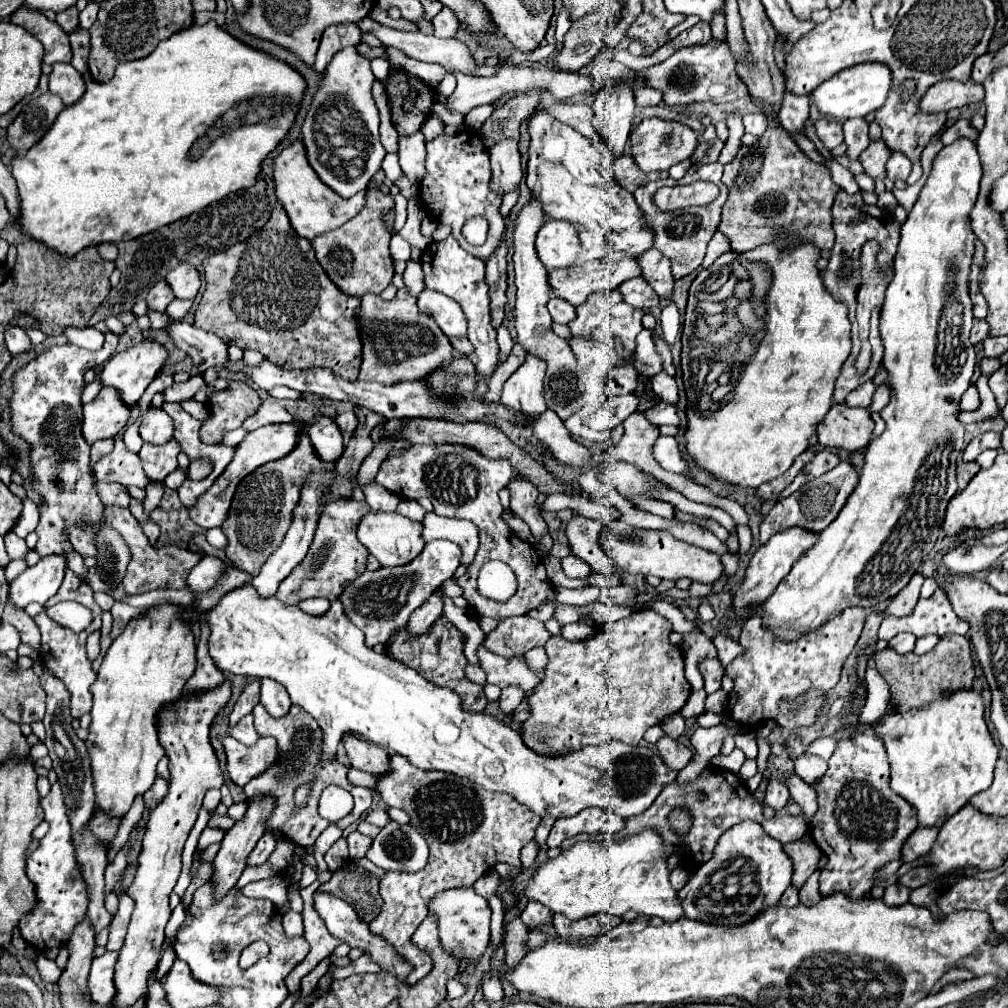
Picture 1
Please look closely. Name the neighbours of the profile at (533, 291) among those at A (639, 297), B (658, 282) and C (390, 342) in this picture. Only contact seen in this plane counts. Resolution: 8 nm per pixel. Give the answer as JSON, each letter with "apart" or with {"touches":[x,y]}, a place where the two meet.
{"A":"apart","B":"apart","C":"apart"}

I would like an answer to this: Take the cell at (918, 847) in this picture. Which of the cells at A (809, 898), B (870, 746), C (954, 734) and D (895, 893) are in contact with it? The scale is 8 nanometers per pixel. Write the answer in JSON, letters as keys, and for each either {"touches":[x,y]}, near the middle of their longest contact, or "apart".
{"A":"apart","B":{"touches":[906,840]},"C":{"touches":[927,826]},"D":"apart"}

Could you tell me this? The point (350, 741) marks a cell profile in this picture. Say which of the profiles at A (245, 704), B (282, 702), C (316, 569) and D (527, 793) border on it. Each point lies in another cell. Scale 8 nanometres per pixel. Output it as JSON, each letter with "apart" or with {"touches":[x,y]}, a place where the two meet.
{"A":"apart","B":"apart","C":"apart","D":{"touches":[365,738]}}

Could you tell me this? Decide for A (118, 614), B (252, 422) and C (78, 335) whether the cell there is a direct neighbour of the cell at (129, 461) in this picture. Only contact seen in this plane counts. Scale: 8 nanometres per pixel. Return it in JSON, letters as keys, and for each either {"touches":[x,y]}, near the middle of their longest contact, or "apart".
{"A":"apart","B":"apart","C":"apart"}

